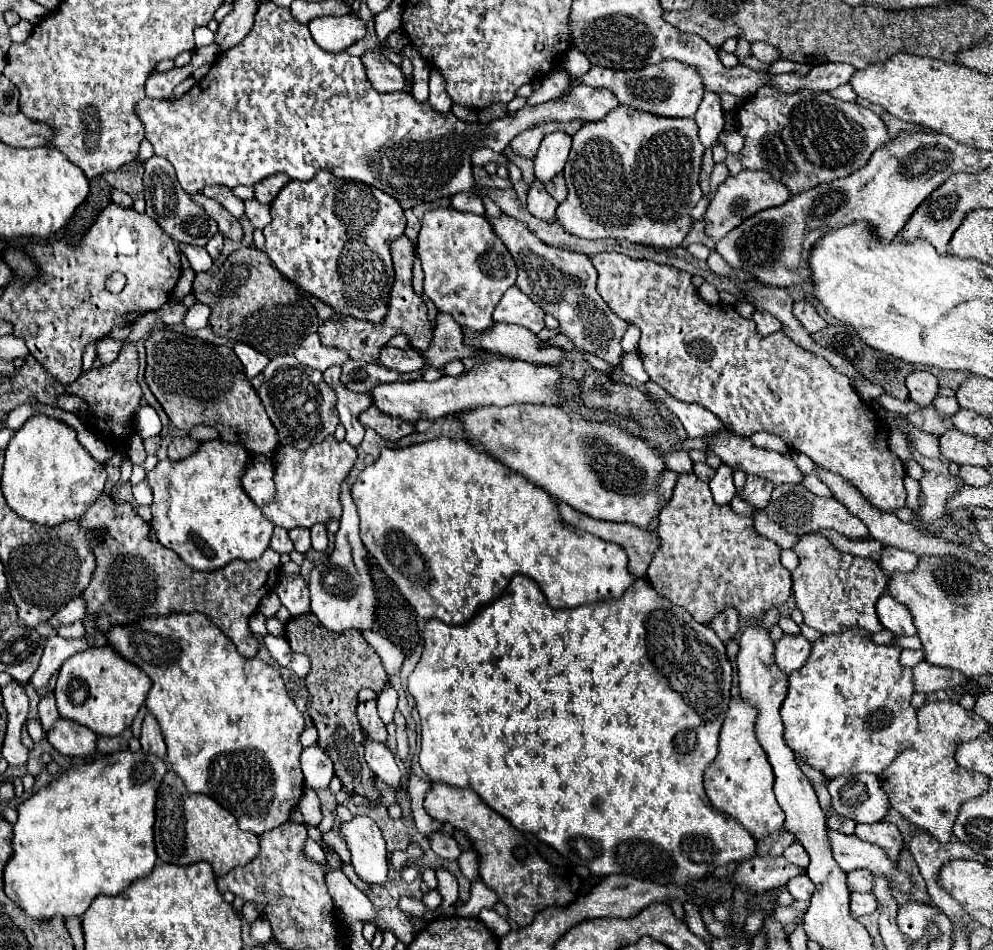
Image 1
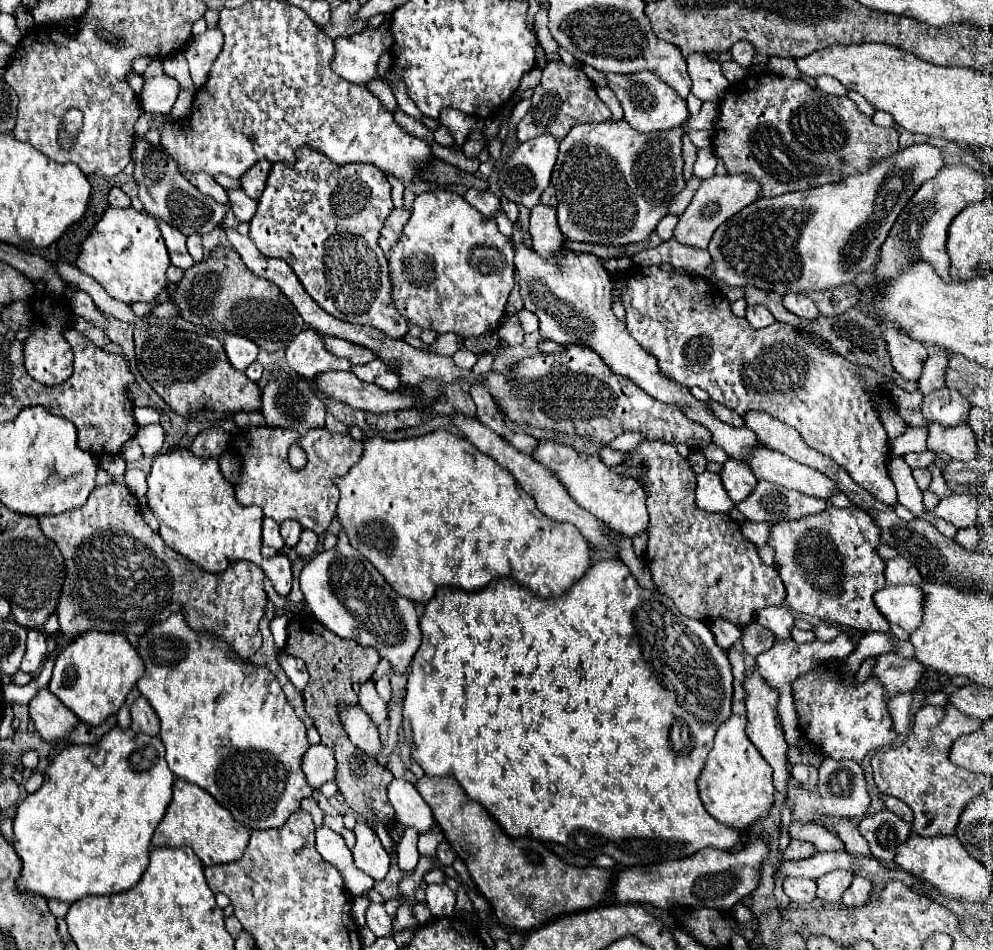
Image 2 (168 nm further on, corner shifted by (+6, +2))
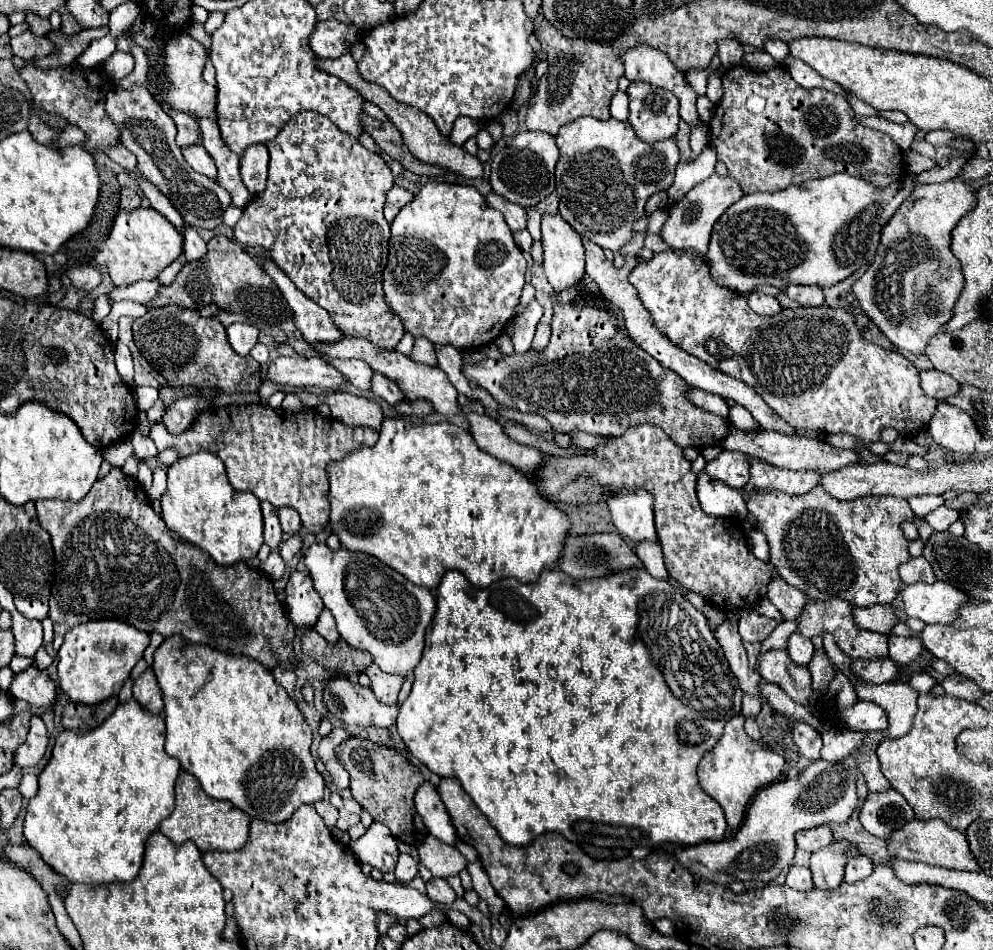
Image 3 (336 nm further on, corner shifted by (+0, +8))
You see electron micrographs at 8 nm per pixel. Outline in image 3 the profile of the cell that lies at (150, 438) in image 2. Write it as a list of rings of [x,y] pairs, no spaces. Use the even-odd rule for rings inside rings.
[[[249,404],[249,406],[225,406],[215,408],[209,412],[203,412],[197,422],[183,434],[173,436],[167,432],[167,428],[159,422],[151,426],[151,440],[155,442],[157,450],[175,448],[179,456],[189,456],[199,450],[207,450],[215,456],[219,456],[225,462],[227,478],[233,490],[237,492],[251,492],[259,500],[269,500],[275,508],[291,506],[299,512],[303,528],[311,534],[319,534],[327,522],[329,522],[329,500],[327,500],[327,472],[325,466],[329,460],[341,460],[345,454],[349,454],[355,448],[361,446],[373,446],[377,442],[379,432],[367,426],[347,426],[335,418],[327,418],[319,412],[313,412],[313,408],[305,408],[297,414],[285,412],[283,408],[269,408],[263,404]]]

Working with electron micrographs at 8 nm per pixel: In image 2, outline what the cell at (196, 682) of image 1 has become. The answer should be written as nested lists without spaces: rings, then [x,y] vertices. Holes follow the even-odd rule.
[[[175,612],[173,616],[169,616],[165,622],[159,622],[155,626],[151,626],[151,630],[147,630],[143,636],[139,636],[139,646],[137,646],[137,652],[141,654],[139,658],[145,662],[145,676],[141,680],[141,686],[139,692],[143,698],[147,698],[147,702],[151,704],[151,708],[155,710],[155,714],[159,716],[161,720],[161,740],[167,748],[167,764],[171,768],[171,772],[177,776],[177,778],[183,778],[199,788],[203,788],[205,792],[209,792],[223,808],[227,808],[233,818],[241,824],[245,824],[247,828],[279,828],[295,810],[299,810],[299,804],[303,798],[309,798],[311,796],[311,788],[309,784],[305,782],[305,774],[301,772],[301,758],[303,754],[307,752],[309,748],[309,742],[307,742],[307,736],[305,736],[305,724],[299,720],[299,716],[293,712],[291,704],[287,702],[275,674],[267,668],[267,666],[259,666],[259,664],[253,664],[249,660],[243,660],[239,658],[227,642],[223,642],[221,638],[217,638],[215,634],[209,634],[209,632],[197,632],[197,630],[191,630],[183,618],[183,614]]]

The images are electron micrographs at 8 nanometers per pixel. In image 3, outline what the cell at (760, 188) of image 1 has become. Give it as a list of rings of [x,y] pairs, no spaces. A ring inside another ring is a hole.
[[[713,174],[711,178],[699,182],[693,190],[689,190],[679,202],[675,202],[669,210],[669,218],[663,224],[659,236],[663,238],[663,242],[669,248],[675,250],[695,250],[701,256],[705,256],[707,252],[707,244],[709,244],[709,236],[711,236],[711,228],[717,222],[717,218],[739,198],[743,196],[743,190],[739,188],[739,184],[731,178],[731,176],[717,176]]]

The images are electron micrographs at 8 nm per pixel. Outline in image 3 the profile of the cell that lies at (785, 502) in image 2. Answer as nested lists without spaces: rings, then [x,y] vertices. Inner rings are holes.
[[[747,456],[749,460],[749,472],[751,478],[747,482],[749,490],[781,490],[787,494],[805,494],[811,488],[819,484],[817,472],[795,472],[795,470],[783,470],[773,468],[773,464],[765,460],[753,460],[753,456]]]

